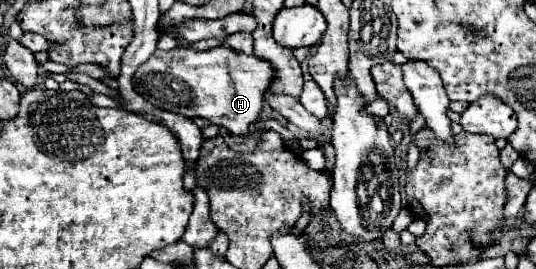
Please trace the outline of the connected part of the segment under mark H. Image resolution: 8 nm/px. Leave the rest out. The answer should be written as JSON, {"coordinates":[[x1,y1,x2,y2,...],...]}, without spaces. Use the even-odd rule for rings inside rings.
{"coordinates":[[225,44,219,48,207,50,207,52,195,52,195,50,179,46,179,48,169,50,169,52,155,50,155,54,143,66,139,66,139,70,133,74,133,86,155,108,183,114,187,118,201,116,201,118,209,120,211,124,217,124,217,126,231,130,237,136,247,136,249,126,261,116,265,92,271,88,271,82,275,76,273,66,269,66,269,64,271,62,257,58,255,54,247,56,247,54,235,52,233,48,229,48]]}

